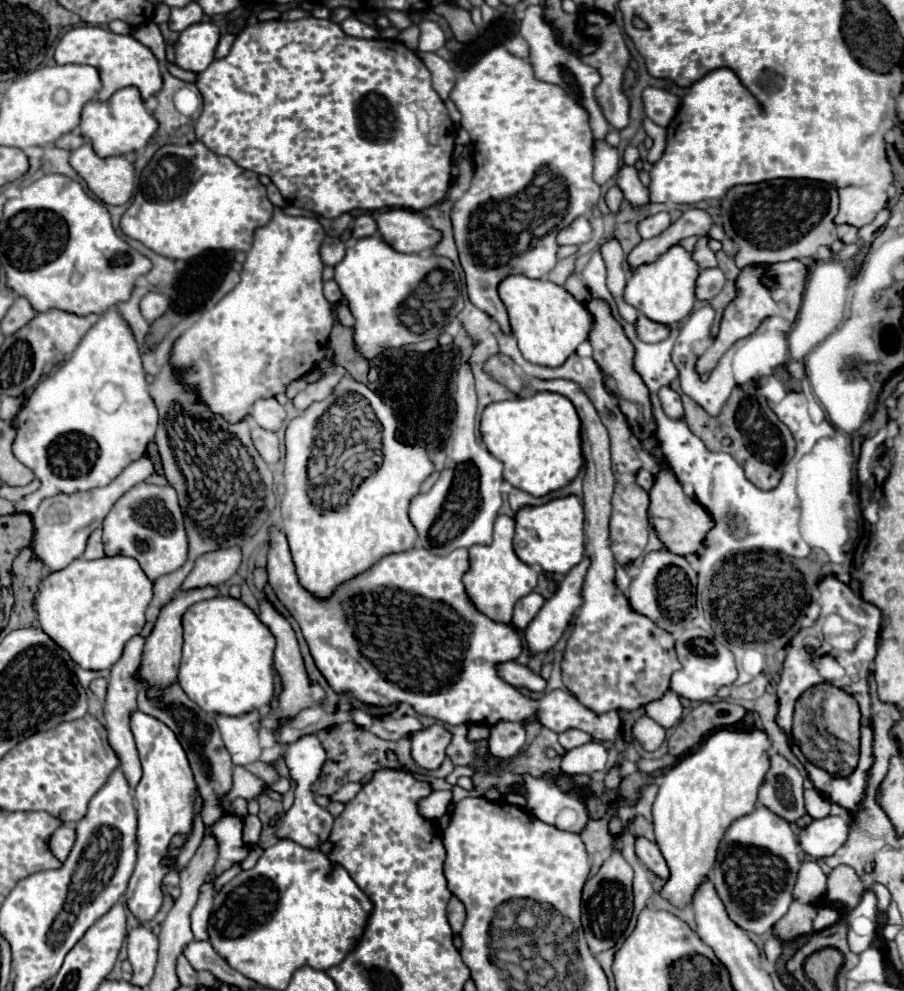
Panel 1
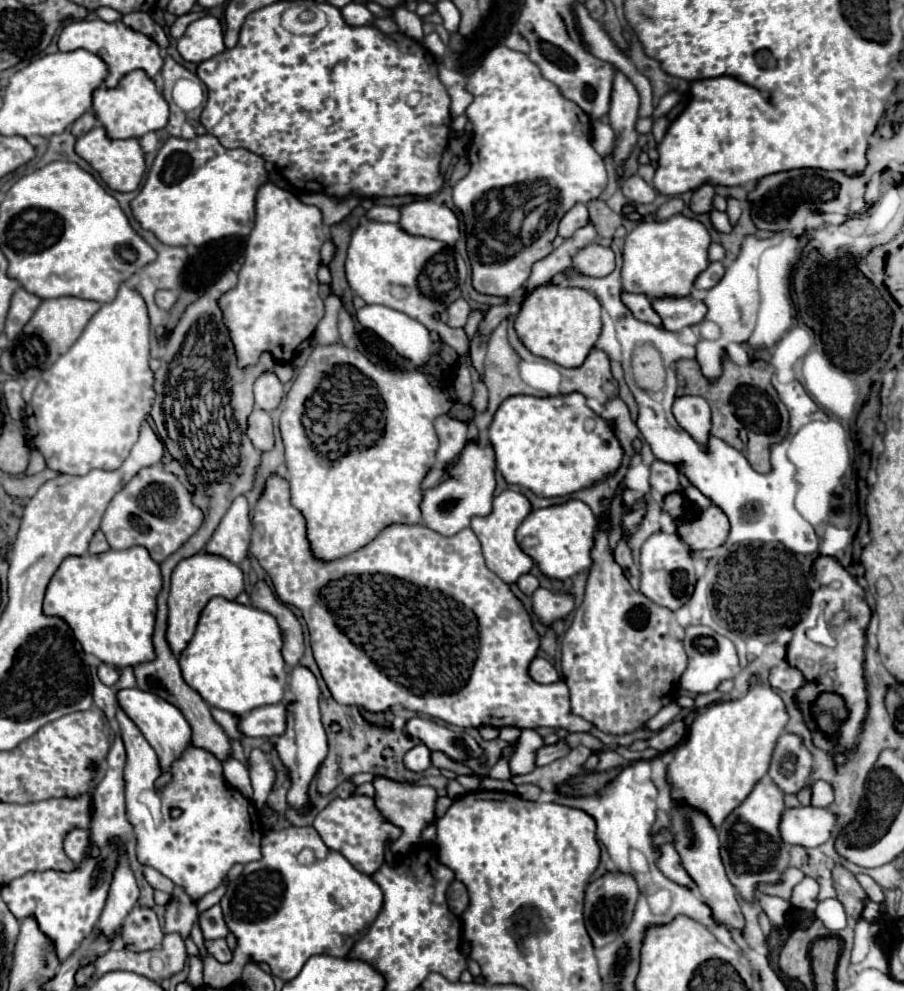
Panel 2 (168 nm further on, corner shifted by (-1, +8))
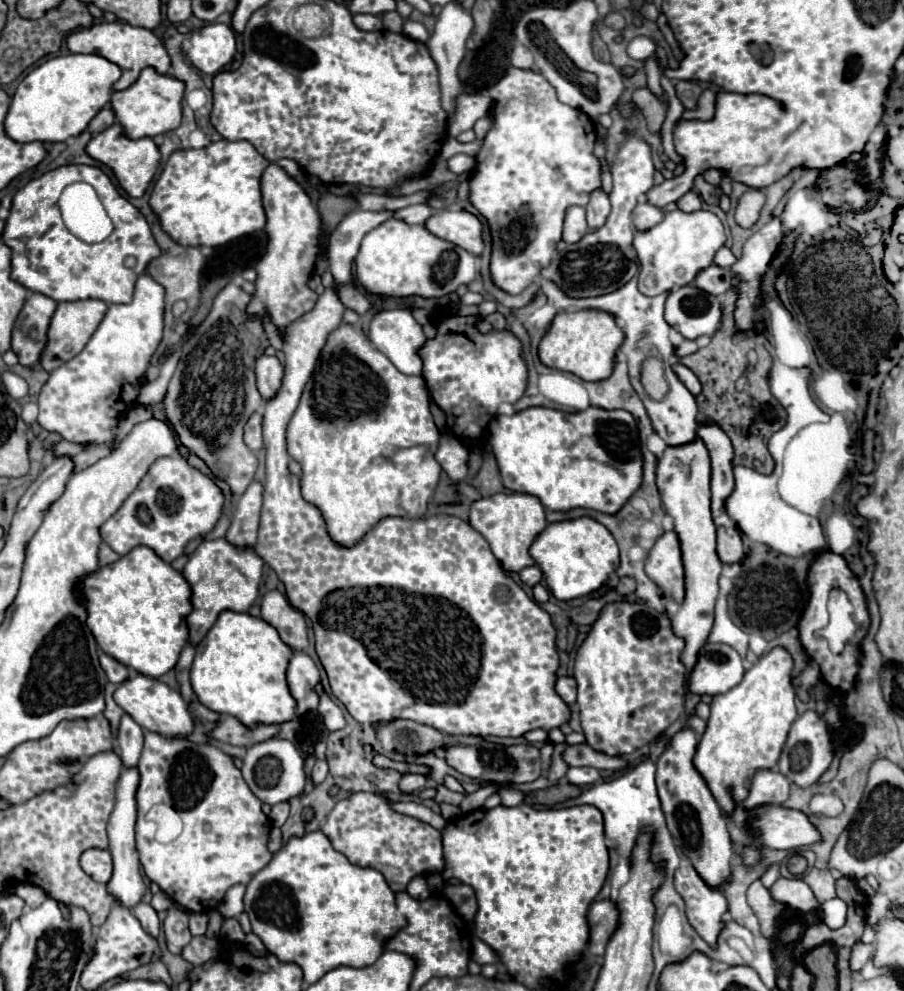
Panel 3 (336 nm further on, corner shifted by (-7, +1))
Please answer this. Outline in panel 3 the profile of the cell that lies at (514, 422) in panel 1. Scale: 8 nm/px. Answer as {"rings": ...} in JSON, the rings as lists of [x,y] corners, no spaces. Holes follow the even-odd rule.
{"rings":[[[591,406],[583,412],[567,414],[551,408],[527,408],[513,416],[497,416],[487,432],[487,442],[497,458],[505,488],[537,496],[547,510],[569,512],[573,508],[591,508],[603,514],[617,514],[643,482],[639,430],[627,410],[603,410]]]}

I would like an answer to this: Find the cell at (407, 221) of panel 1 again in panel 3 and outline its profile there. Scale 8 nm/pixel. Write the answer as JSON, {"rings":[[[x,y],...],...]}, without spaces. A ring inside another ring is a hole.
{"rings":[[[439,210],[431,220],[425,222],[427,230],[443,240],[449,240],[453,244],[459,244],[471,254],[481,254],[483,244],[483,224],[481,220],[471,212],[453,212],[453,210]]]}

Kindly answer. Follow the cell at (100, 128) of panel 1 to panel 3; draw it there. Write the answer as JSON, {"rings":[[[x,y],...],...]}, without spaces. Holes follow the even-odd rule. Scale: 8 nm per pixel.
{"rings":[[[145,68],[133,86],[113,92],[111,108],[115,110],[117,122],[123,124],[123,128],[127,128],[127,136],[131,136],[133,140],[139,140],[143,136],[153,138],[179,126],[183,94],[185,94],[185,82],[169,74],[159,74],[155,72],[155,68]]]}

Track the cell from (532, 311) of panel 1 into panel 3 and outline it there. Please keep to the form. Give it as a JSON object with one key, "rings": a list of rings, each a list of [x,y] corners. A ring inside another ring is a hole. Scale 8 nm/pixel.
{"rings":[[[561,312],[555,316],[549,332],[539,344],[539,358],[545,366],[571,372],[581,380],[605,380],[615,366],[615,354],[625,340],[623,330],[615,324],[615,318],[607,312]]]}

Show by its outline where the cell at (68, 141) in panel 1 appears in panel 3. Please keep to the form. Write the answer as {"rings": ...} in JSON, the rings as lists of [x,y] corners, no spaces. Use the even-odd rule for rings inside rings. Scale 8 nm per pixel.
{"rings":[[[107,106],[107,108],[103,108],[103,110],[91,120],[91,124],[89,124],[89,132],[95,136],[95,134],[103,132],[105,128],[109,128],[113,122],[115,122],[115,112],[113,112],[111,106]]]}

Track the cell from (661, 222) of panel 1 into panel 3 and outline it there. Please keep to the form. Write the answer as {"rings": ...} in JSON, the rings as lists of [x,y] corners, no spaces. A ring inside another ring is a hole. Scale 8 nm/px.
{"rings":[[[689,190],[687,194],[683,194],[679,200],[677,200],[677,206],[683,210],[683,212],[695,212],[701,208],[701,196],[693,190]]]}

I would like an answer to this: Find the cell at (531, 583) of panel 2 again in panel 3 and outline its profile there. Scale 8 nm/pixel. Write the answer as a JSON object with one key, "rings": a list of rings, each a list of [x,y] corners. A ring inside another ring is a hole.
{"rings":[[[535,564],[535,566],[527,566],[527,568],[523,568],[523,570],[519,572],[519,576],[521,576],[521,580],[523,580],[525,584],[535,586],[535,584],[541,580],[543,572],[541,572],[541,568]]]}

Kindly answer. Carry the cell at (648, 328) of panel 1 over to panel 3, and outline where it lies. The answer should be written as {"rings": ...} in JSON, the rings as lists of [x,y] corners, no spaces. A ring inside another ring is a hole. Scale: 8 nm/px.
{"rings":[[[695,286],[673,288],[665,302],[665,320],[689,340],[713,336],[721,326],[721,302]]]}

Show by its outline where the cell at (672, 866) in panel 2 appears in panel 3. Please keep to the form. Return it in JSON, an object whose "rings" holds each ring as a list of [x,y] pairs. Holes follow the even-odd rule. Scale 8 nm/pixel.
{"rings":[[[693,866],[677,868],[675,890],[685,900],[689,924],[711,948],[717,948],[719,932],[725,926],[721,918],[727,912],[727,898],[723,890],[707,886]]]}

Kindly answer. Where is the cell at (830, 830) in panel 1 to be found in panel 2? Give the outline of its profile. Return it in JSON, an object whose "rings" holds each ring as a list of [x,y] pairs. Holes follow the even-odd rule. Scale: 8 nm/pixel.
{"rings":[[[809,805],[787,809],[781,817],[779,829],[785,843],[801,847],[819,847],[829,841],[835,823],[837,815],[833,815],[829,809]]]}

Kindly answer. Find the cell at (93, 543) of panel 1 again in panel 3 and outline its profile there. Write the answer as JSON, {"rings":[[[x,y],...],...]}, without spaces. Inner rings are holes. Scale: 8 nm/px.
{"rings":[[[101,544],[101,548],[99,548],[99,564],[101,566],[107,566],[107,564],[113,564],[113,562],[117,562],[121,556],[117,554],[117,552],[113,552],[107,544]]]}

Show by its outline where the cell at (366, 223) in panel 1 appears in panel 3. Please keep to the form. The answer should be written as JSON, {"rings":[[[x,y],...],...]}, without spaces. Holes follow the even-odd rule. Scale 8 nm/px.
{"rings":[[[415,204],[415,206],[407,206],[395,212],[395,218],[399,220],[407,220],[407,224],[425,224],[425,220],[433,214],[435,210],[429,204]]]}

